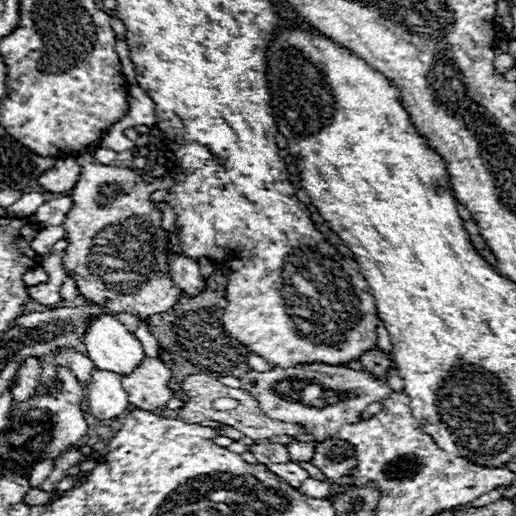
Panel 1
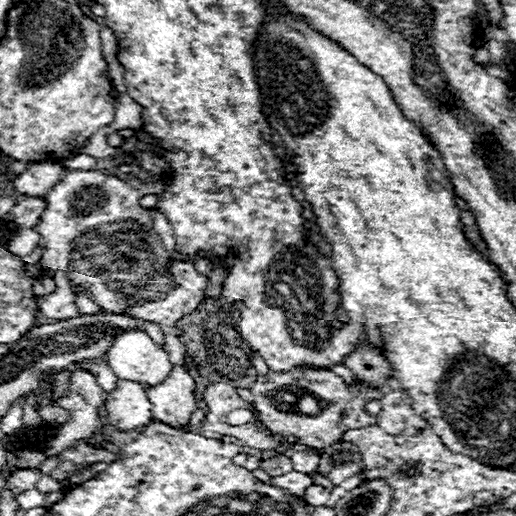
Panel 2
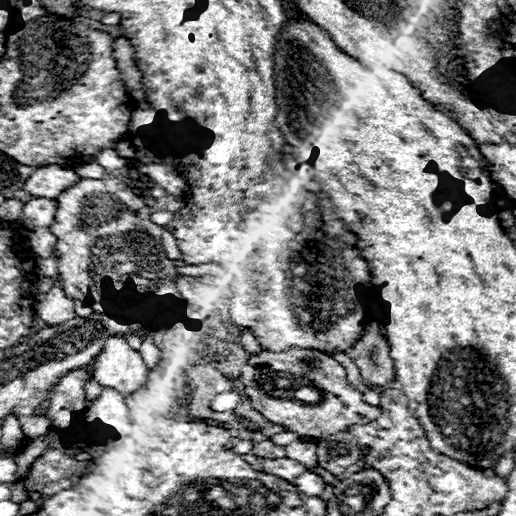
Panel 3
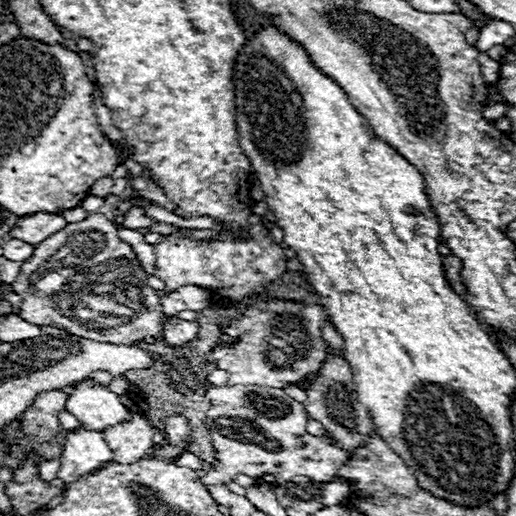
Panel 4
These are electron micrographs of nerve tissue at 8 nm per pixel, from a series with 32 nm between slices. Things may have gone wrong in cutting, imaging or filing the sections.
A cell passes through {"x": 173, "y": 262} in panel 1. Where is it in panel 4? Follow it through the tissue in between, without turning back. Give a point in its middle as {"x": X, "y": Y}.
{"x": 180, "y": 333}

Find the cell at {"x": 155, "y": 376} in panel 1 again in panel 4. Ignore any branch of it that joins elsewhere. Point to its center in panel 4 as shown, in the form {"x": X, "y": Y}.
{"x": 132, "y": 441}

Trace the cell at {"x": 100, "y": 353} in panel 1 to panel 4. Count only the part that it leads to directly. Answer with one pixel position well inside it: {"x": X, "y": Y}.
{"x": 97, "y": 408}

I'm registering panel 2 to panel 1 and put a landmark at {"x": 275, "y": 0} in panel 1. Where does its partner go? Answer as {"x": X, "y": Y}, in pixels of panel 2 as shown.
{"x": 267, "y": 0}

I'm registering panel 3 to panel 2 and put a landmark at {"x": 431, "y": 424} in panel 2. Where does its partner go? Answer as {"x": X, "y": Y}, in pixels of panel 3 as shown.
{"x": 421, "y": 424}

